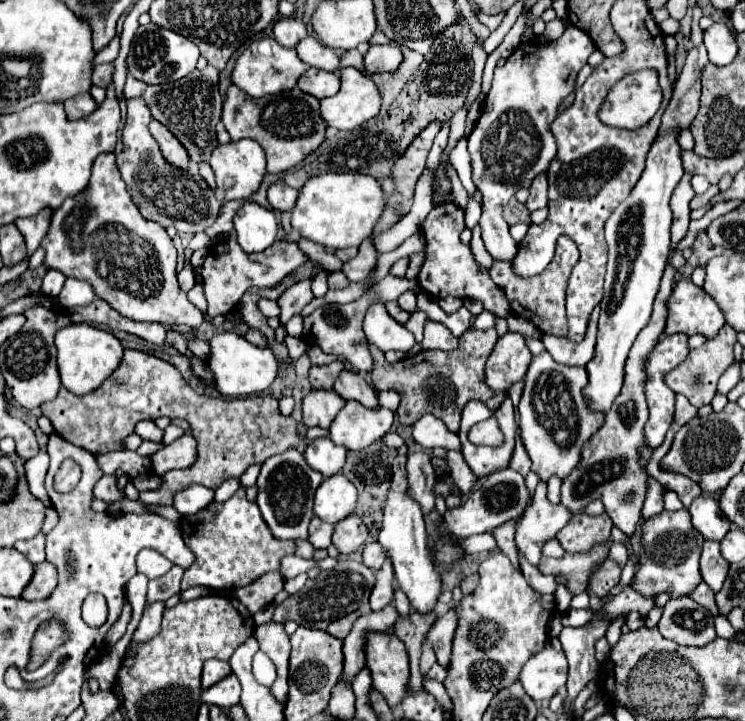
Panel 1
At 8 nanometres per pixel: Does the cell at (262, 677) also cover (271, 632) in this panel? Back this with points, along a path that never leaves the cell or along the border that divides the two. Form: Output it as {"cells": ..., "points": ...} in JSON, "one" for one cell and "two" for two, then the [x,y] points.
{"cells":"two","points":[[260,650],[268,655],[272,663],[276,665],[278,672],[276,681],[274,681],[270,688]]}

